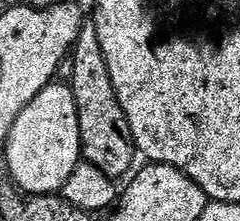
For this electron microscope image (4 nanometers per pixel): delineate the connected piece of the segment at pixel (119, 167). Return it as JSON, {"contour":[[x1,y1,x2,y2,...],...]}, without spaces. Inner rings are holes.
{"contour":[[85,22,81,25,70,57,74,62,70,87,78,108,80,151,83,159,96,166,102,174,113,178,121,178,120,176,124,175,127,177,133,171,132,159,137,159,138,153,132,142,126,114,122,114,118,94,114,94,114,82,110,82,110,70,106,70,106,58,102,54,102,42,98,42,95,23]]}

